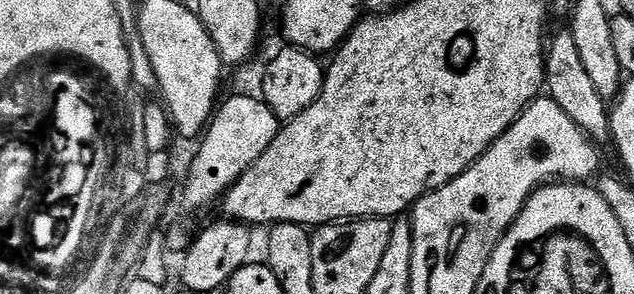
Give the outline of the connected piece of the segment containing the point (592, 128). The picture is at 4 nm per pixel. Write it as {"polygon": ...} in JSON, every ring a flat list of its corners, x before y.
{"polygon":[[562,28,562,31,549,39,545,47,546,55,546,81,545,89,548,91,549,98,572,120,576,120,578,127,584,131,595,143,602,144,610,138,610,110,608,109,607,99,596,92,592,85,592,79,588,76,588,71,584,69,584,63,580,61,580,51,576,49,576,40,570,35,569,29]]}

